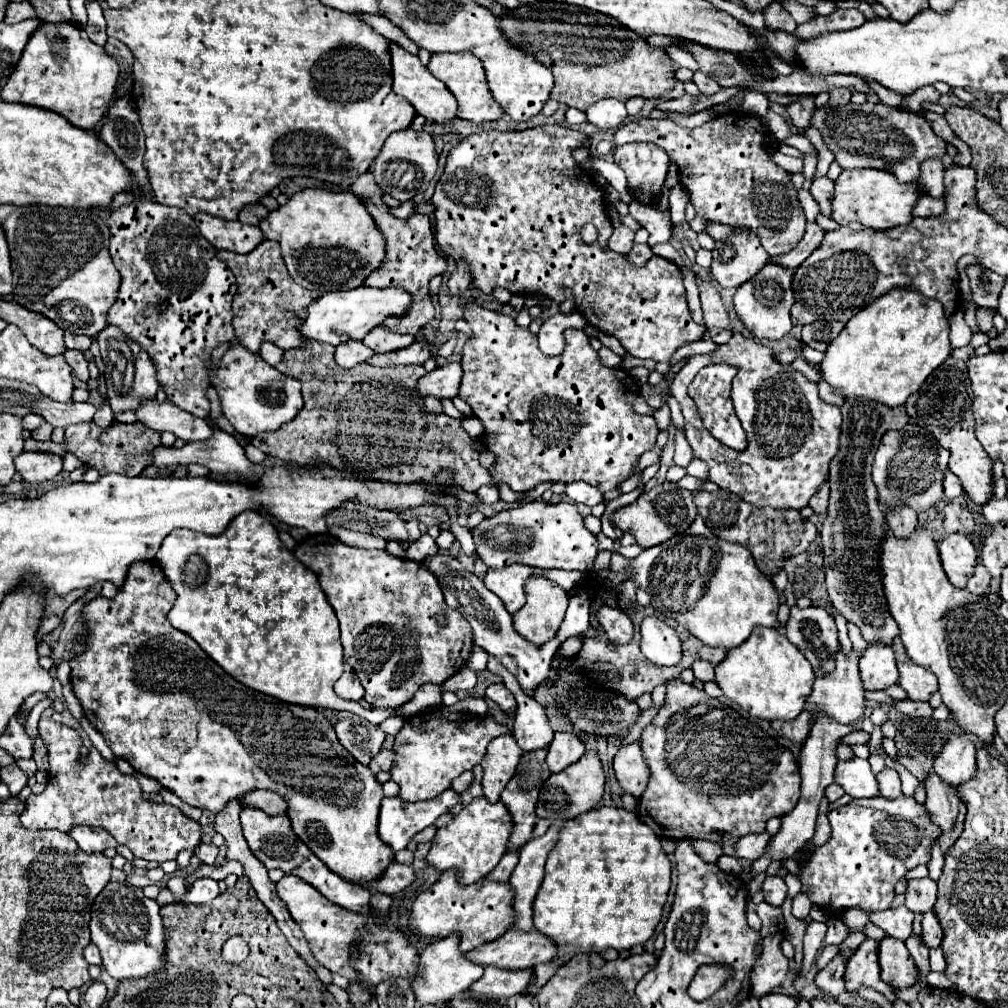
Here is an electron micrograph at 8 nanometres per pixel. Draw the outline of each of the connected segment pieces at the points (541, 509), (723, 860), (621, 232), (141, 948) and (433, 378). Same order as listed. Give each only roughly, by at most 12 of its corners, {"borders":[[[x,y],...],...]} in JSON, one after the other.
{"borders":[[[525,502],[475,530],[489,568],[587,572],[597,538],[571,502]],[[723,855],[716,864],[724,872],[741,874],[739,859]],[[627,226],[615,228],[607,248],[627,254],[635,238]],[[109,882],[91,942],[115,980],[163,968],[159,904]],[[439,366],[419,380],[419,392],[437,398],[459,394],[463,368]]]}

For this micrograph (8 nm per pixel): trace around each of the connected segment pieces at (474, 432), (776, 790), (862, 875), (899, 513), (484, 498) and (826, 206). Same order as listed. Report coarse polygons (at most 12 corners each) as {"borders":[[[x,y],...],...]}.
{"borders":[[[474,416],[461,420],[464,430],[473,439],[480,437],[484,426]],[[681,678],[641,736],[641,822],[763,832],[799,800],[791,750]],[[907,796],[831,810],[801,864],[829,912],[887,910],[941,836]],[[909,506],[887,510],[885,518],[895,536],[917,528],[917,512]],[[495,484],[481,486],[476,496],[481,504],[499,500]],[[823,176],[811,184],[811,194],[823,216],[831,216],[833,182]]]}

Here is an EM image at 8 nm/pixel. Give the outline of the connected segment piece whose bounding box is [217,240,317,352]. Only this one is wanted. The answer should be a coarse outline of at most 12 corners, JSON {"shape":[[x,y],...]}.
{"shape":[[281,248],[217,252],[237,278],[233,328],[251,352],[303,348],[317,294],[287,274]]}

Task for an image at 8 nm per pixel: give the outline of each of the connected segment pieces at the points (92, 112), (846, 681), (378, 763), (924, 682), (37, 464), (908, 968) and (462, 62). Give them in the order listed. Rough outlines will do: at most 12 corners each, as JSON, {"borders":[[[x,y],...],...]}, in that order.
{"borders":[[[43,22],[1,100],[93,130],[119,66],[73,24]],[[837,650],[835,670],[817,678],[807,708],[841,724],[863,716],[861,654]],[[381,750],[369,764],[373,774],[389,772],[393,750]],[[899,636],[893,650],[901,674],[899,686],[911,700],[929,700],[937,678],[917,666]],[[23,452],[15,470],[39,484],[61,472],[61,456]],[[879,942],[881,978],[897,990],[919,984],[905,942]],[[467,52],[433,54],[429,72],[455,94],[459,116],[499,120],[483,64]]]}

